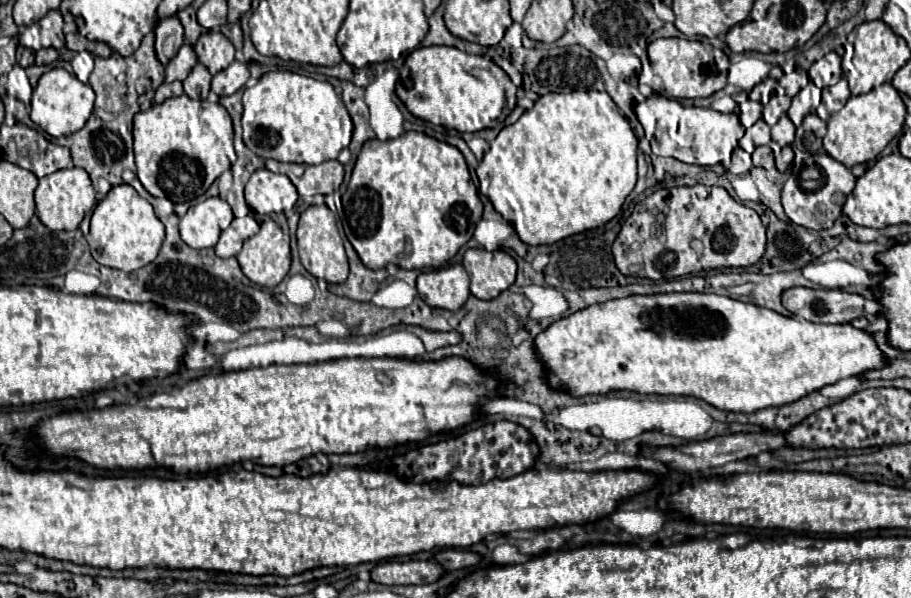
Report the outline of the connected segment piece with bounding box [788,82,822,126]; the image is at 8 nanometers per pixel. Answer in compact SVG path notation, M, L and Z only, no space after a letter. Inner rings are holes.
M809 82L792 98L792 106L788 110L788 116L794 122L794 126L802 124L804 116L808 116L810 112L816 109L821 101L821 94L822 90L816 87L813 82Z

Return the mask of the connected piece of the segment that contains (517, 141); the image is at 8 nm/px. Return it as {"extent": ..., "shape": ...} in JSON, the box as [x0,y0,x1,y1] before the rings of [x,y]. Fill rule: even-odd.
{"extent":[476,92,638,246],"shape":[[[550,92],[538,98],[536,104],[518,118],[518,122],[500,130],[496,140],[490,142],[490,150],[484,154],[476,174],[480,180],[480,192],[490,198],[496,212],[514,226],[523,242],[530,246],[554,244],[566,236],[598,228],[620,212],[626,196],[636,186],[636,152],[638,138],[606,92]]]}

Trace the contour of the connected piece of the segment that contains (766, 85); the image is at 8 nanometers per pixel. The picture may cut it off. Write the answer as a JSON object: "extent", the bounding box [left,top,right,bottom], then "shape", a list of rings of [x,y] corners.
{"extent":[749,77,776,107],"shape":[[[768,77],[753,88],[749,93],[749,98],[753,101],[760,102],[764,107],[770,101],[776,83],[776,80]]]}

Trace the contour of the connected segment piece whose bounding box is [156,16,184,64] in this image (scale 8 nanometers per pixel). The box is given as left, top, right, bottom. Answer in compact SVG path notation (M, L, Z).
M170 16L170 18L164 18L164 20L158 22L158 26L156 26L156 54L158 54L162 64L168 62L168 58L164 56L164 50L162 50L166 38L168 36L178 36L178 34L182 34L182 30L184 28L182 28L182 24L176 16Z

